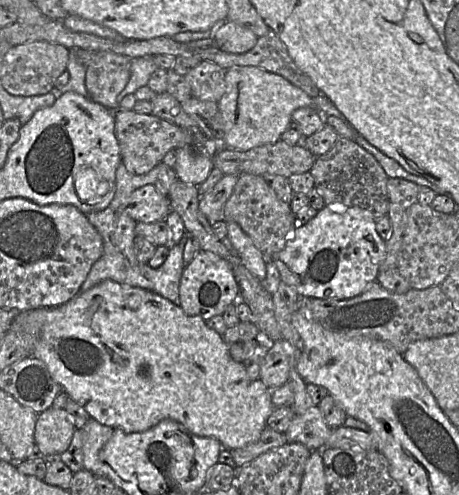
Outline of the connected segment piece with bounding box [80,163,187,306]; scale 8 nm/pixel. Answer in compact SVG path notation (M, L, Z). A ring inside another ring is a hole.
M120 163L118 165L116 170L116 191L111 203L104 210L87 214L89 222L96 228L103 239L103 254L92 265L80 288L80 293L86 292L104 281L115 281L153 292L180 306L179 286L186 266L183 262L183 251L187 241L187 231L178 244L169 247L165 262L158 268L152 268L147 263L141 263L137 260L134 247L137 222L126 212L127 201L131 193L142 186L154 184L158 174L158 165L144 175L131 174L124 164Z

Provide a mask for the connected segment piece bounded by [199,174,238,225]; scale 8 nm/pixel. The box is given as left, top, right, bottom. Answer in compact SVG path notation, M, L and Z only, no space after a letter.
M224 175L214 188L200 195L199 209L213 225L214 222L225 220L224 205L233 192L238 175Z

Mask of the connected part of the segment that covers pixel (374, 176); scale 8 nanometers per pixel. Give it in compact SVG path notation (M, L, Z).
M339 137L325 154L317 156L310 170L314 188L324 198L325 204L341 203L368 211L375 220L388 214L390 208L388 176L376 158L352 139Z

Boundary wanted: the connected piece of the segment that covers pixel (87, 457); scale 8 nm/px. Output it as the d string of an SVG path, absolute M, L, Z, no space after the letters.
M91 418L79 429L83 442L83 466L97 476L104 476L99 453L106 442L111 438L114 428L101 424Z

